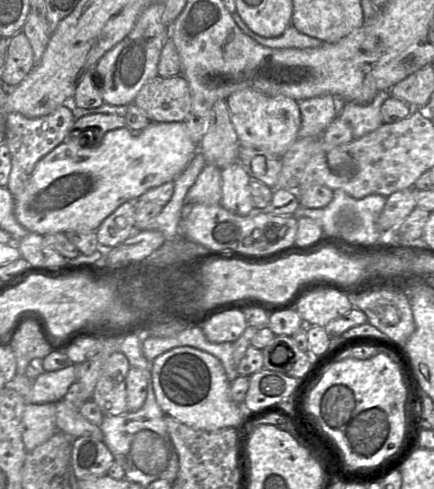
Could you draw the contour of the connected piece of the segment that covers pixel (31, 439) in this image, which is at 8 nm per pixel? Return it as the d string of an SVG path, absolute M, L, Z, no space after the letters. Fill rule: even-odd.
M55 403L25 404L21 419L21 434L27 452L48 441L56 431Z

